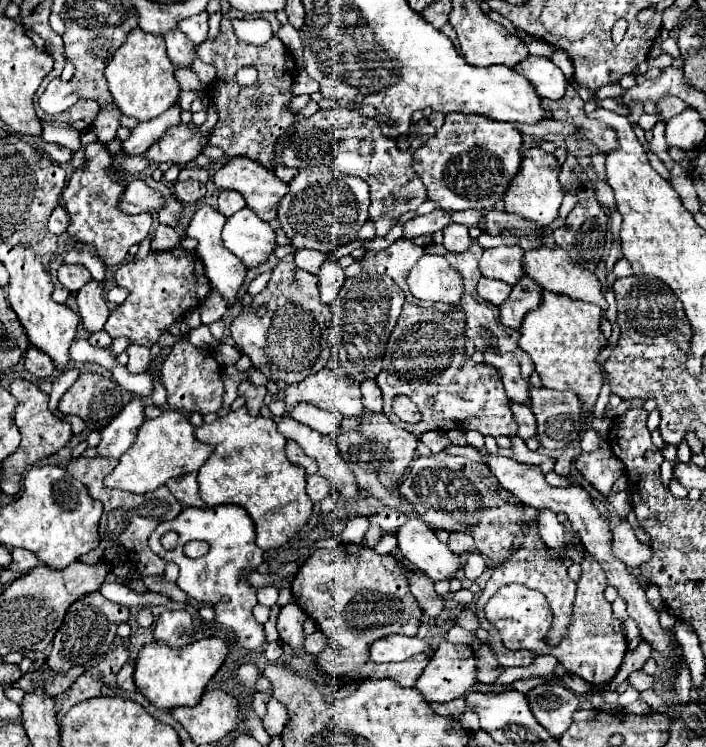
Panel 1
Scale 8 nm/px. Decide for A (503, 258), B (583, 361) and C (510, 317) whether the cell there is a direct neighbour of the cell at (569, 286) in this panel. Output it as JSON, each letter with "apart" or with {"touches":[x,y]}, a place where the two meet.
{"A":{"touches":[521,265]},"B":{"touches":[570,296]},"C":{"touches":[534,281]}}

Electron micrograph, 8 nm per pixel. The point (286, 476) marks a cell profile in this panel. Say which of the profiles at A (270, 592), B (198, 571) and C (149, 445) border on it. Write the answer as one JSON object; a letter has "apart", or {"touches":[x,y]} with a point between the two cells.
{"A":"apart","B":{"touches":[249,516]},"C":{"touches":[204,443]}}

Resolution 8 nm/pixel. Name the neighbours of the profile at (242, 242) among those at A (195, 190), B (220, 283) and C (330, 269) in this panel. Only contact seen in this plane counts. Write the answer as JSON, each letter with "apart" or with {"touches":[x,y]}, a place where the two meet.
{"A":"apart","B":{"touches":[227,248]},"C":"apart"}

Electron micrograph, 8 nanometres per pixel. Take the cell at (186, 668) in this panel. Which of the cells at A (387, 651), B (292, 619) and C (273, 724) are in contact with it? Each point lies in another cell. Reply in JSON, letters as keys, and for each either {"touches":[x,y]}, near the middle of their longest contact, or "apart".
{"A":"apart","B":"apart","C":"apart"}

